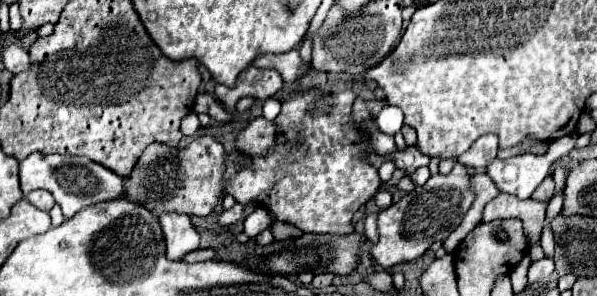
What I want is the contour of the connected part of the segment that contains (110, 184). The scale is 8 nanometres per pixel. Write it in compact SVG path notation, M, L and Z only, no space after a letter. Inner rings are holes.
M34 152L20 162L20 188L24 196L34 188L44 188L52 192L52 196L56 198L56 204L60 204L64 212L64 218L72 218L84 206L120 198L122 184L124 184L124 178L82 156L60 156L60 154L46 156L42 152Z

